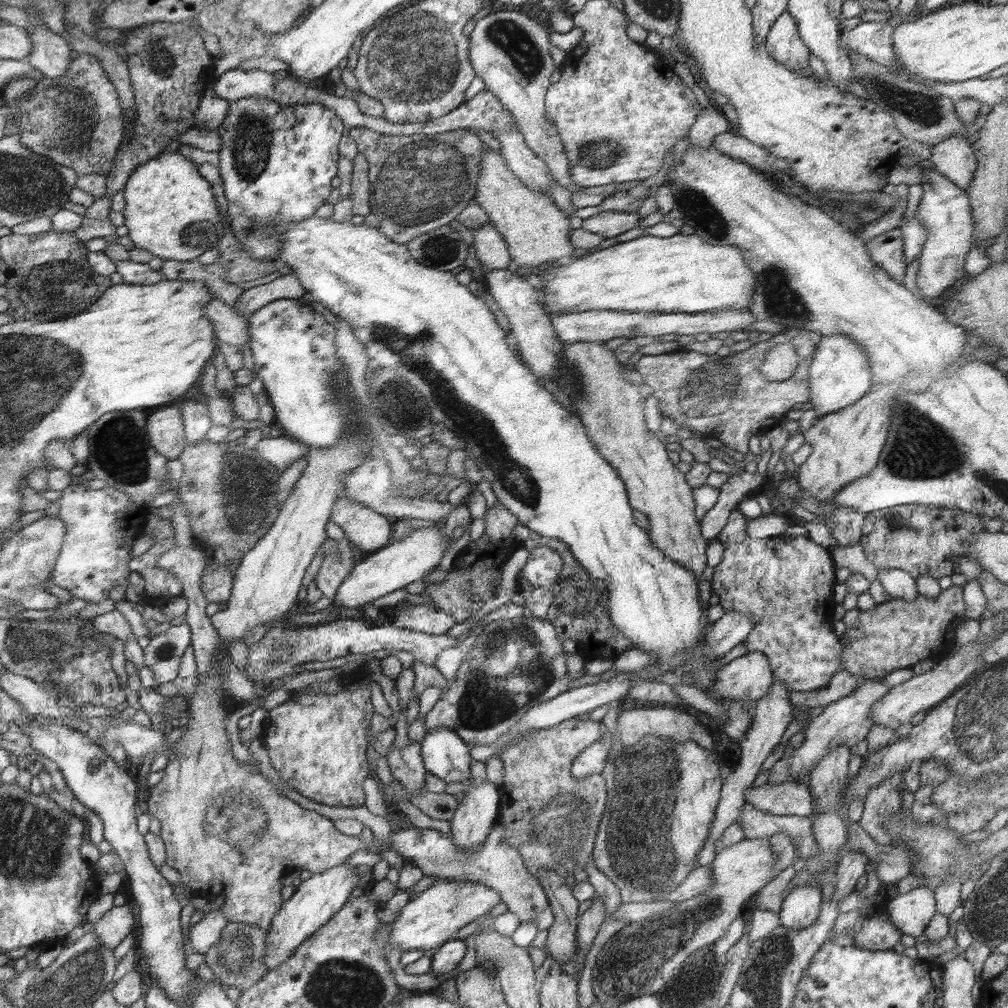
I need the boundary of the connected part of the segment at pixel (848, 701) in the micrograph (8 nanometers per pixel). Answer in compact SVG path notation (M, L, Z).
M883 679L864 680L864 684L860 685L852 695L824 707L824 712L816 716L812 720L812 724L808 724L808 728L805 728L806 730L803 732L804 742L800 744L800 748L796 748L794 756L787 761L789 764L789 776L791 776L790 780L795 782L799 780L797 776L803 770L812 770L822 760L822 757L826 756L826 753L830 753L830 751L834 751L838 747L851 749L859 742L868 739L869 732L874 727L874 723L870 719L870 710L872 710L874 704L892 690L892 688L883 684Z

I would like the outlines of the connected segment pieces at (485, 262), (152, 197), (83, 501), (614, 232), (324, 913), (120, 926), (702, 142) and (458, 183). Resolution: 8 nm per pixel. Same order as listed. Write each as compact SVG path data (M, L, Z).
M492 223L482 225L473 232L476 259L484 268L490 270L506 270L511 262L512 254L501 232Z
M163 151L147 162L143 162L125 183L123 196L126 200L126 207L122 215L125 217L125 226L129 231L128 238L134 243L136 249L146 250L164 261L194 261L194 258L199 258L202 252L211 250L210 246L188 246L184 242L184 230L190 224L210 222L216 226L216 224L220 224L220 218L218 218L219 206L216 206L216 200L212 196L212 186L200 175L192 161L177 151Z
M71 483L62 491L58 501L60 509L57 516L68 526L68 534L63 538L52 580L56 586L68 590L76 598L102 602L109 598L113 586L127 586L131 572L128 562L132 560L132 544L134 538L144 534L144 520L148 510L140 512L127 492L109 486L92 490Z
M602 211L584 220L581 229L598 234L602 239L615 238L631 229L639 227L641 218L636 213Z
M345 863L331 870L313 874L306 881L302 881L295 893L284 900L281 910L274 915L272 927L267 930L263 958L267 970L274 970L277 966L285 964L294 955L296 948L324 927L348 902L358 881L356 869Z
M130 904L113 906L104 916L93 924L92 932L110 950L113 950L132 933L134 914Z
M717 105L701 108L696 122L689 128L690 147L712 147L717 134L730 130L733 130L730 122Z
M352 127L348 132L357 143L357 150L369 162L369 179L372 182L372 209L380 220L380 232L396 244L408 244L428 232L444 225L454 224L458 216L474 203L477 180L481 171L481 154L488 148L476 133L458 129L434 135L412 134L386 136L373 129Z

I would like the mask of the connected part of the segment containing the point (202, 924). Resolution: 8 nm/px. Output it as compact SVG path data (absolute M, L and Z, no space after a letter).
M221 911L207 912L198 924L189 928L189 940L191 951L198 954L206 954L209 948L220 939L220 931L228 924Z

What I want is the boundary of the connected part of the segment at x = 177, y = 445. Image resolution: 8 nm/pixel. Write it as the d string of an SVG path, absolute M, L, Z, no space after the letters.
M178 407L160 408L147 416L148 440L152 448L167 459L178 459L186 448L182 419Z

